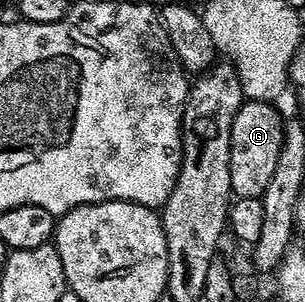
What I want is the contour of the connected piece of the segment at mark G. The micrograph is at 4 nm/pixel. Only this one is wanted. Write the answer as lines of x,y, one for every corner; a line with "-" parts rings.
244,99
243,105
237,110
237,118
233,118
229,178
232,193
238,198
262,197
265,186
269,186
269,178
273,178
285,127
284,117
279,117
275,107
274,103
265,100

